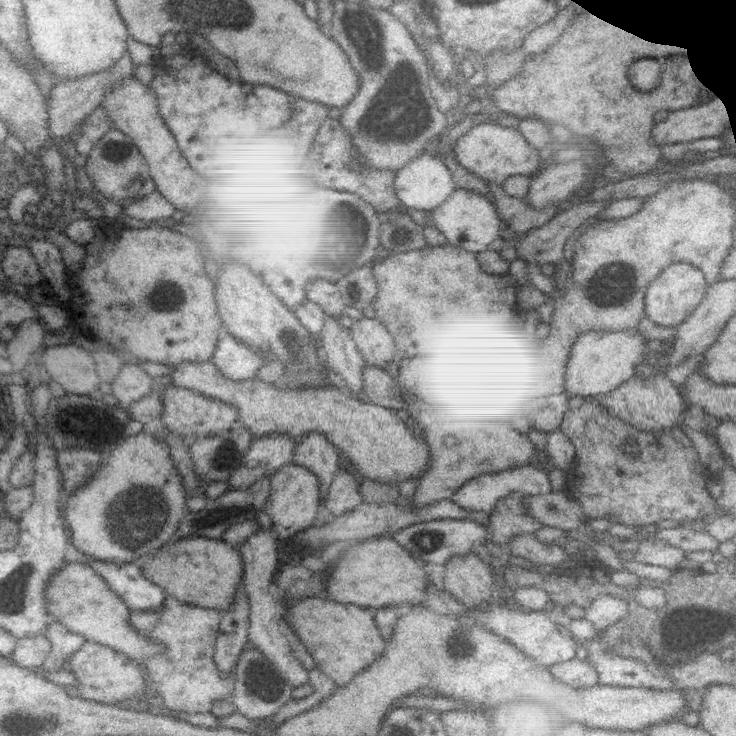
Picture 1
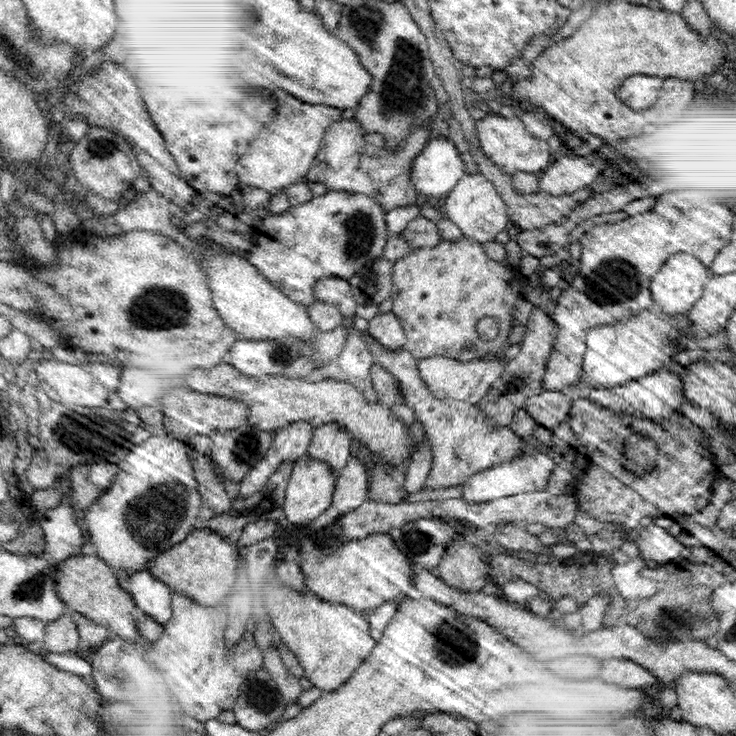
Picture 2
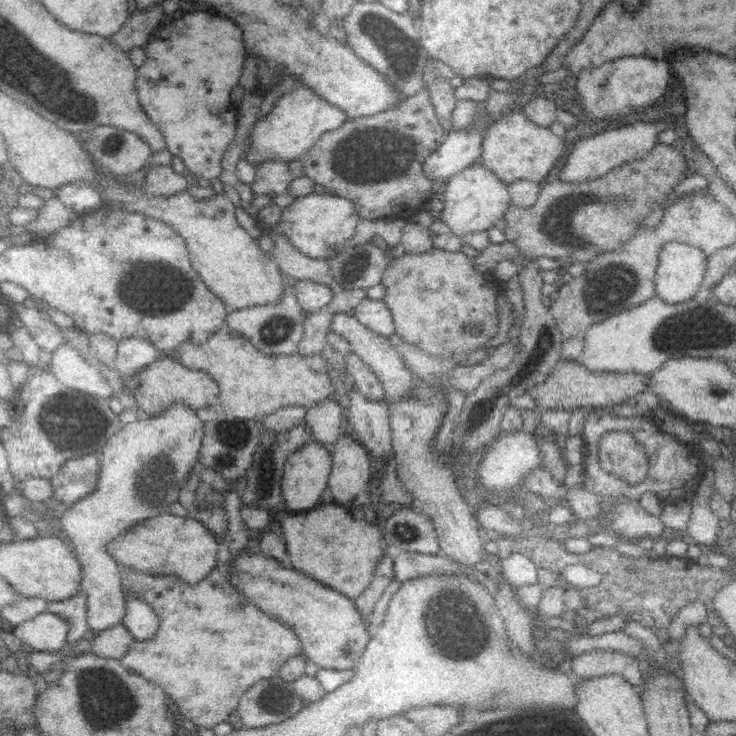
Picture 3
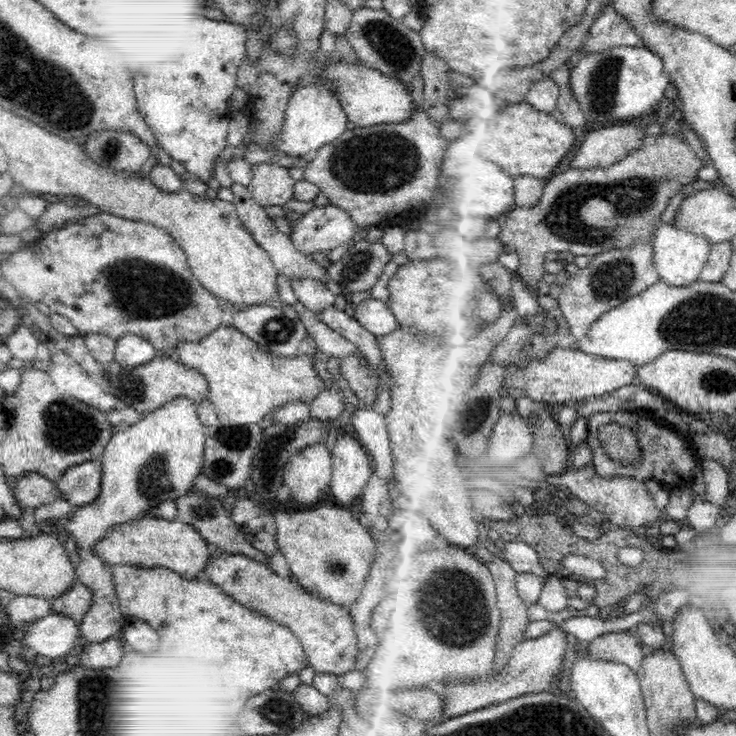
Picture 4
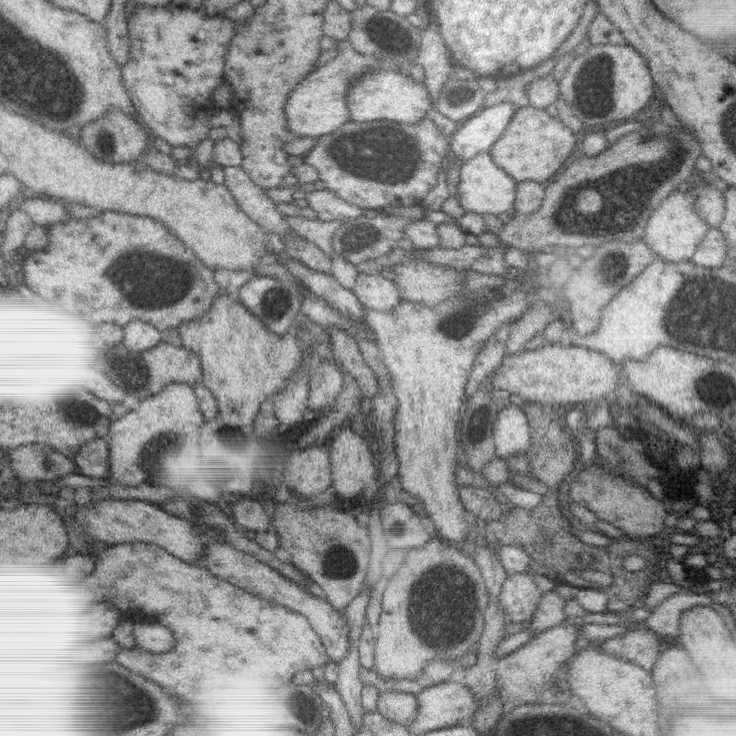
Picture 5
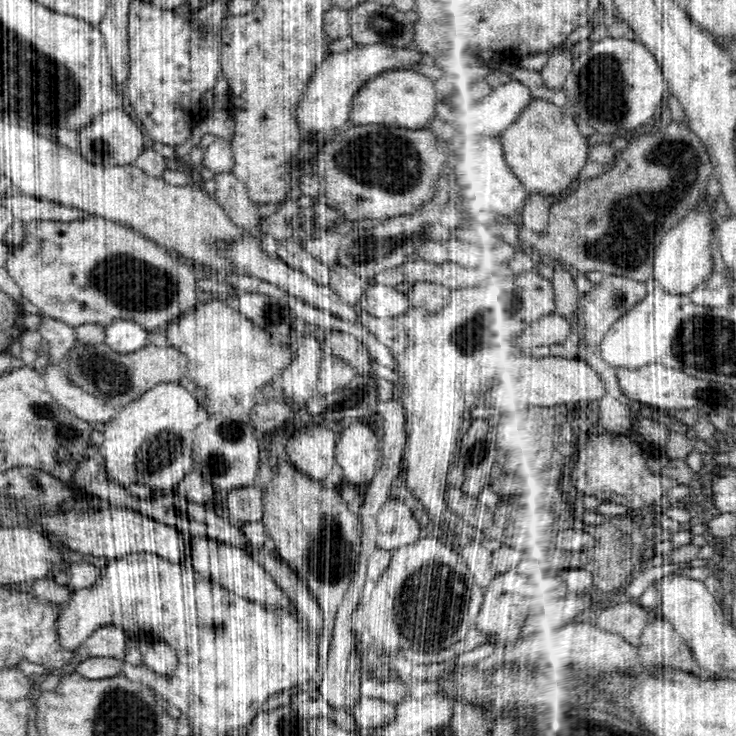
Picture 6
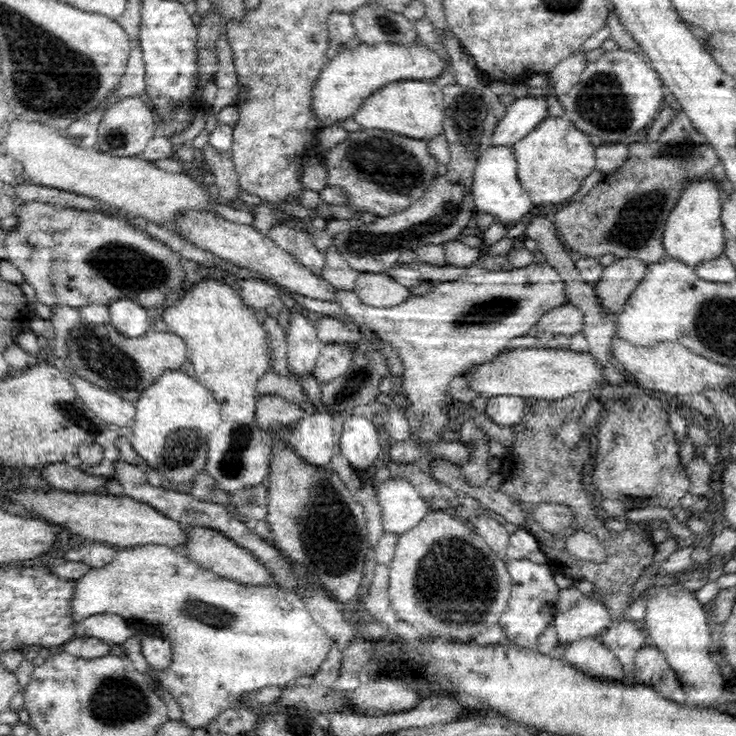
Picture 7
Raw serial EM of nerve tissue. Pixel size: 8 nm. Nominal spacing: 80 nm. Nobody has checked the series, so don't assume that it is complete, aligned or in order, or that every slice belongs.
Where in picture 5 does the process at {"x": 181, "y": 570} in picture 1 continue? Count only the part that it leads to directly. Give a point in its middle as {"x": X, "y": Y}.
{"x": 178, "y": 536}

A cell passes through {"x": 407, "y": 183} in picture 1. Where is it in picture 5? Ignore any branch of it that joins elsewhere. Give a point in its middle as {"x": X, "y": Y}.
{"x": 476, "y": 136}

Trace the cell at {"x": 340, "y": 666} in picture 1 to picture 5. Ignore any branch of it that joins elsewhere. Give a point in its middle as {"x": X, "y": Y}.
{"x": 242, "y": 569}

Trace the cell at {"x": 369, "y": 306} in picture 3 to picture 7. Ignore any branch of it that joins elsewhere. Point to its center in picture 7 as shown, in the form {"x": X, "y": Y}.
{"x": 377, "y": 291}

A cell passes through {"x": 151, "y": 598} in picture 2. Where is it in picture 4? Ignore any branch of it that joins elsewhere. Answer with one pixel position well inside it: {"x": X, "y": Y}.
{"x": 140, "y": 636}

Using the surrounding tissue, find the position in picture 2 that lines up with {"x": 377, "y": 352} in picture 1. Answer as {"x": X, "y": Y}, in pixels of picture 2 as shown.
{"x": 389, "y": 353}

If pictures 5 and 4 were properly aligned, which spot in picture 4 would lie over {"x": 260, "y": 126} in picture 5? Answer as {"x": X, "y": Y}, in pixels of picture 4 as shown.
{"x": 267, "y": 136}

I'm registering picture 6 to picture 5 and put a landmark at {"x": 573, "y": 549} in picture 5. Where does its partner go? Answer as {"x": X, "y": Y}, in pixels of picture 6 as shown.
{"x": 563, "y": 535}

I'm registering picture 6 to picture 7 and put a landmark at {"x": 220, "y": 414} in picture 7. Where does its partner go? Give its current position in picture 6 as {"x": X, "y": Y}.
{"x": 207, "y": 412}

